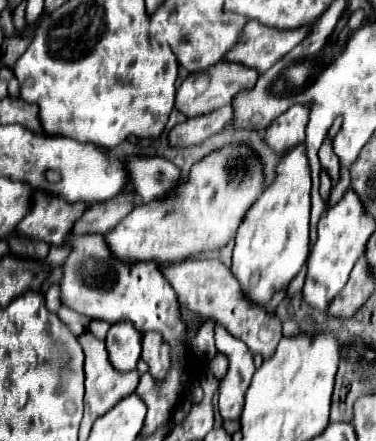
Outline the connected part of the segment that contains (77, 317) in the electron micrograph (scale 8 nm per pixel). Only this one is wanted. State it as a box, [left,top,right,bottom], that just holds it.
[57,308,89,336]

